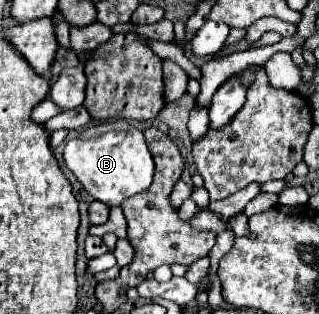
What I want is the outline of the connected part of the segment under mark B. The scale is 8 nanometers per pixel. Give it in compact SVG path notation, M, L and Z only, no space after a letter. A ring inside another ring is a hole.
M107 121L81 129L77 137L67 141L63 149L63 161L83 189L109 207L121 205L135 193L145 191L151 185L155 171L155 163L145 145L143 133L127 121Z

